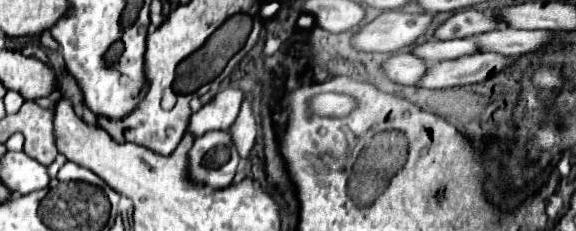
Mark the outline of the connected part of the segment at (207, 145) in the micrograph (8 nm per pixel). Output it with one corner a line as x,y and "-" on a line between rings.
207,131
197,137
191,155
191,177
211,187
227,187
235,177
239,153
229,131

